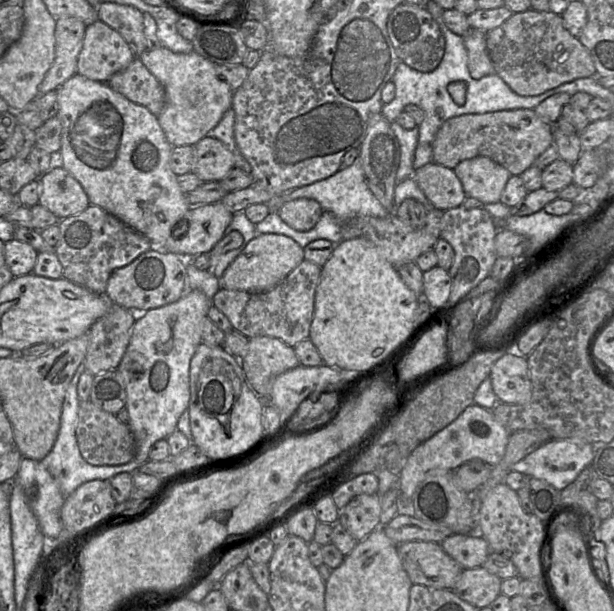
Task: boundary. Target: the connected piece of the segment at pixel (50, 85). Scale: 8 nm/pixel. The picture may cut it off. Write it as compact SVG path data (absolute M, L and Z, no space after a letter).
M72 16L56 19L55 58L39 86L39 95L56 90L77 73L86 26L82 20Z

